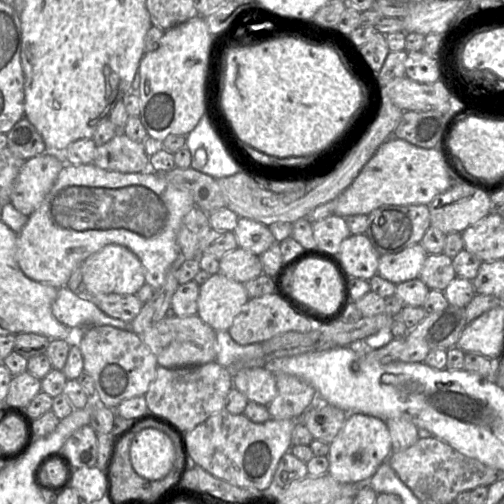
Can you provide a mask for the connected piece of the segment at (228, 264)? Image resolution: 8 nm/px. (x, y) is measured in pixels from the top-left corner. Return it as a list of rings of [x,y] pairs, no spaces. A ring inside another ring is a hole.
[[[237,247],[219,259],[220,273],[240,283],[248,282],[263,273],[259,256]]]

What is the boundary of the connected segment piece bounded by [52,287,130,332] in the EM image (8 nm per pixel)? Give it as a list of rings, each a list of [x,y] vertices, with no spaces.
[[[67,287],[58,289],[57,297],[52,304],[52,313],[59,322],[75,332],[90,326],[102,325],[129,330],[130,322],[106,315],[95,303],[80,297]]]

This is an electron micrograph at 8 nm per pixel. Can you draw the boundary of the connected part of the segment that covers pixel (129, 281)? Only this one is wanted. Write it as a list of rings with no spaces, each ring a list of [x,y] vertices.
[[[118,244],[106,245],[90,255],[81,264],[81,272],[82,295],[136,294],[145,284],[144,270],[138,256],[129,248]]]

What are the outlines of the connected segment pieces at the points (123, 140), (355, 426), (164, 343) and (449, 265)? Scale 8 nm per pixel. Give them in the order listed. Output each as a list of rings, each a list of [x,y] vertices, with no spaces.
[[[123,134],[97,146],[93,163],[105,170],[138,173],[150,168],[150,156],[143,142],[133,141]]]
[[[348,414],[343,427],[329,446],[328,475],[346,484],[366,484],[392,453],[386,422],[365,414]]]
[[[169,314],[145,330],[142,340],[155,355],[158,366],[165,368],[199,366],[216,359],[216,331],[198,315],[177,317]]]
[[[444,253],[428,254],[419,275],[420,280],[430,290],[444,291],[456,277],[452,259]]]

